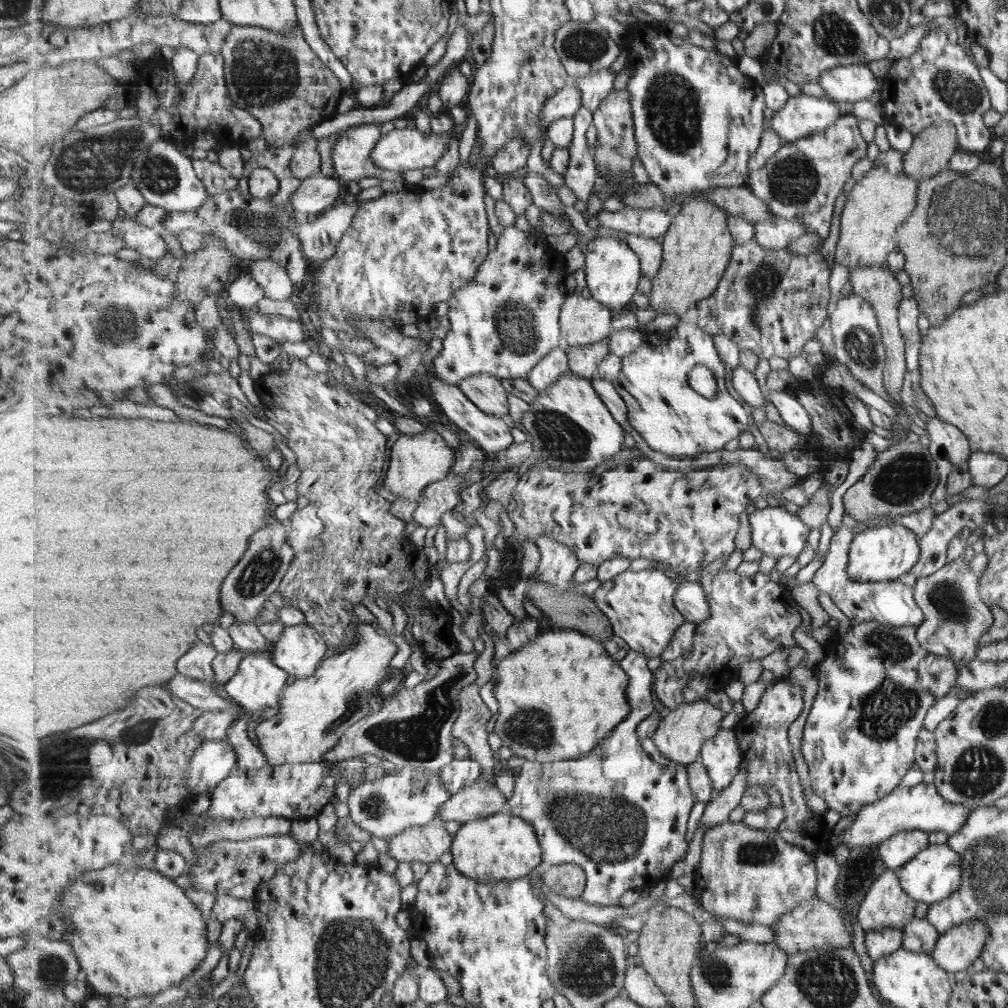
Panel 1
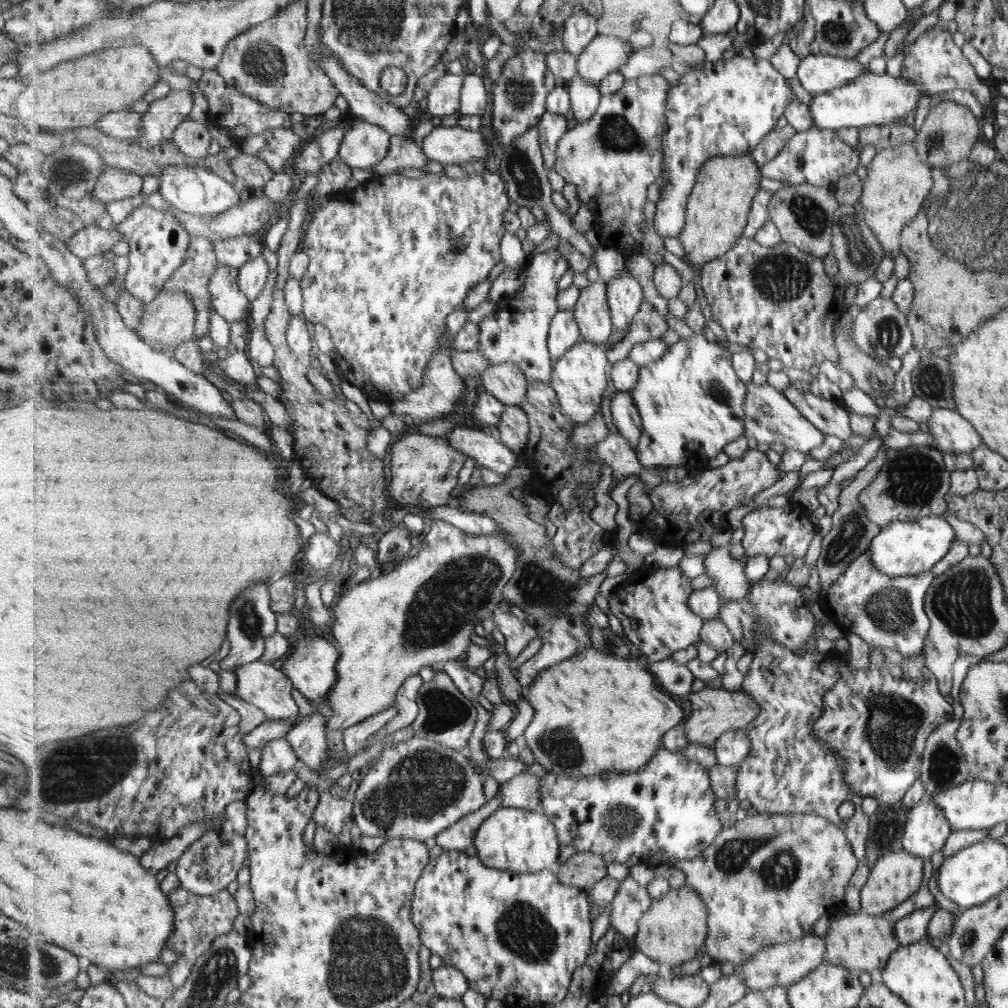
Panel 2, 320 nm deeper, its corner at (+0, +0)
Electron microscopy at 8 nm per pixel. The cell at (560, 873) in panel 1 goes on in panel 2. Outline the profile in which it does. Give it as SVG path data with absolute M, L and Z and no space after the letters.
M580 852L555 868L564 885L575 885L589 890L607 877L607 865L603 857L593 852Z

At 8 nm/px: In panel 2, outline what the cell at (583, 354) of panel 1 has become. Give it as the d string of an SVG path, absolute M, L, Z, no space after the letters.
M644 300L644 304L636 315L636 319L633 320L629 331L613 348L608 350L605 348L605 352L608 354L608 359L615 363L629 358L635 345L661 339L665 332L669 332L667 320L663 318L663 314L659 314L655 310L655 306L649 300Z

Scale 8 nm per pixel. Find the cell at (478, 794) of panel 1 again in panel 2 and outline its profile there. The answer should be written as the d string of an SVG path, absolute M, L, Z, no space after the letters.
M523 773L500 784L499 792L503 796L502 807L521 808L538 811L541 806L541 777Z

